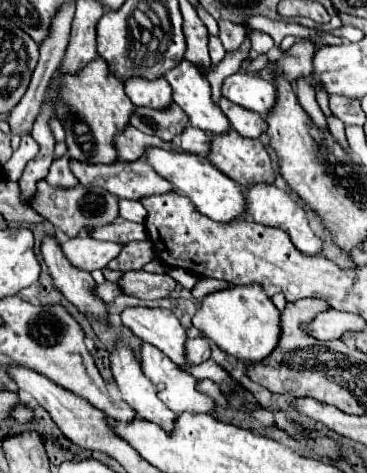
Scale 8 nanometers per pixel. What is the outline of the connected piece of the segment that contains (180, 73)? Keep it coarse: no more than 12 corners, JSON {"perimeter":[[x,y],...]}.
{"perimeter":[[182,59],[164,77],[194,127],[230,129],[200,67]]}

